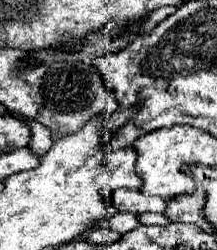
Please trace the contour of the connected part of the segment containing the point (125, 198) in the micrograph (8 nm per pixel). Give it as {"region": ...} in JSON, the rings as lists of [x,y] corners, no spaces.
{"region":[[[119,189],[111,191],[111,203],[115,203],[115,207],[119,207],[121,211],[131,211],[131,213],[147,213],[147,211],[163,213],[169,201],[163,197],[145,195],[137,189]]]}

